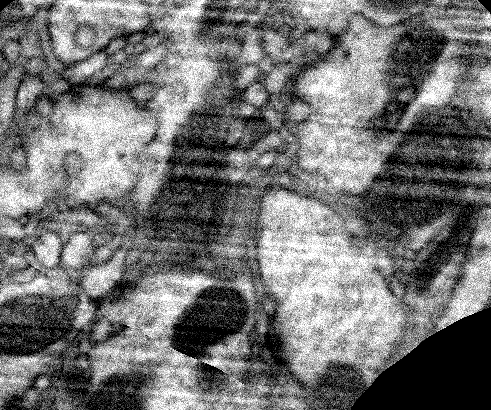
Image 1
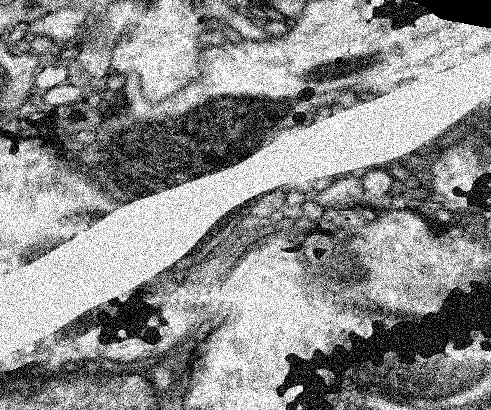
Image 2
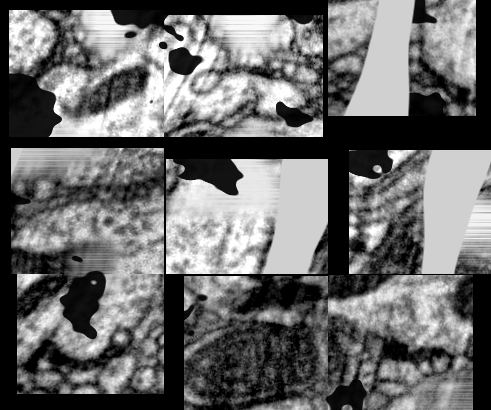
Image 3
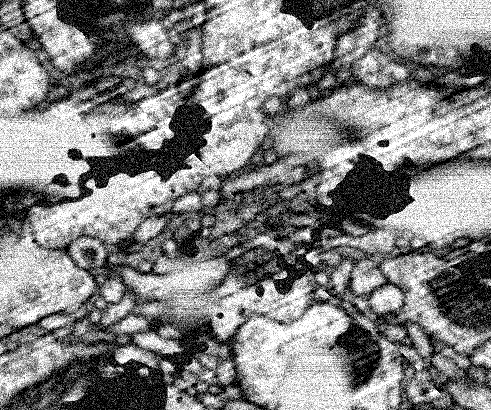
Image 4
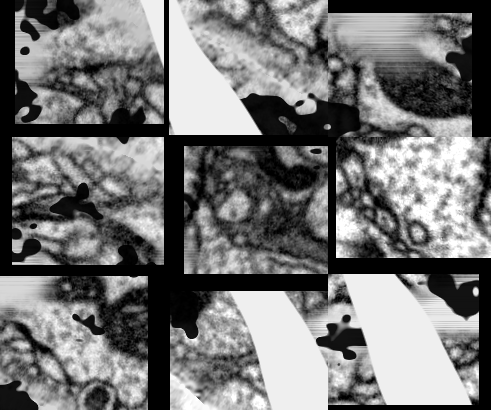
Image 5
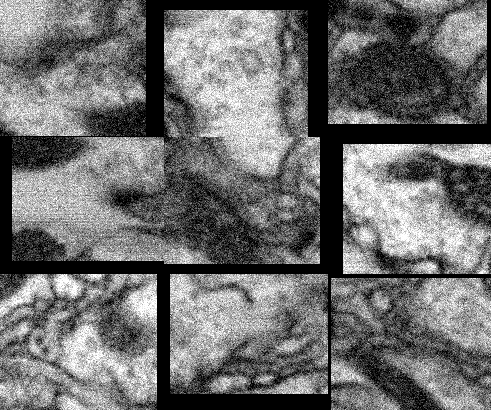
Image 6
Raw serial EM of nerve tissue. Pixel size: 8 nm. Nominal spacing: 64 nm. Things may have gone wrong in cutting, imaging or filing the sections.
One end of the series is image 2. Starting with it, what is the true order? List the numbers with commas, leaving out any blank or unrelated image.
2, 3, 1, 6, 4, 5

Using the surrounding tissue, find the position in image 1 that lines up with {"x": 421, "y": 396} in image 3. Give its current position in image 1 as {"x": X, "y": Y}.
{"x": 66, "y": 277}

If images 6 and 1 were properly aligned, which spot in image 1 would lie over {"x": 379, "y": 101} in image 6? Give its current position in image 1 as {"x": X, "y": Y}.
{"x": 395, "y": 174}

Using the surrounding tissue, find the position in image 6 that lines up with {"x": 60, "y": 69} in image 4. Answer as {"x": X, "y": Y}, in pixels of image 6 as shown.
{"x": 459, "y": 78}

